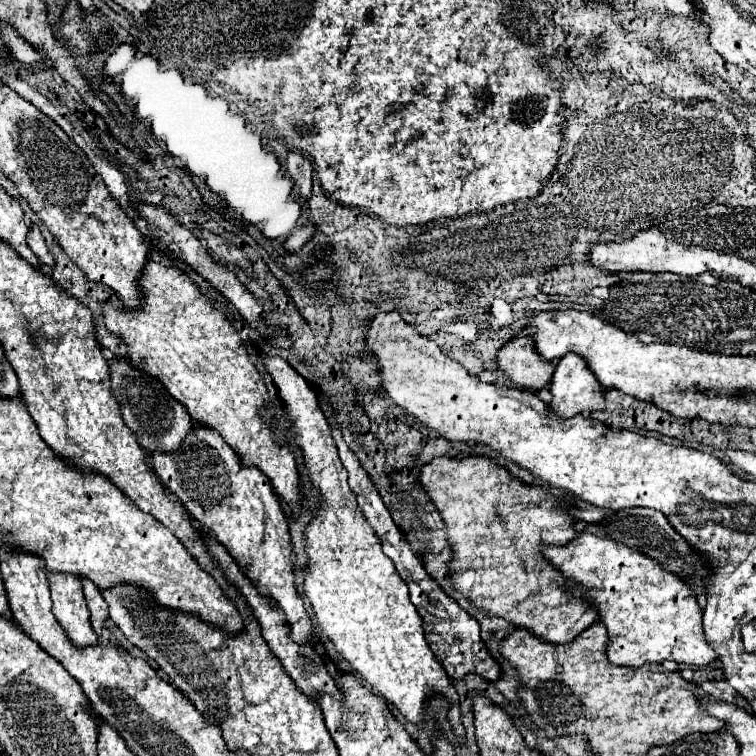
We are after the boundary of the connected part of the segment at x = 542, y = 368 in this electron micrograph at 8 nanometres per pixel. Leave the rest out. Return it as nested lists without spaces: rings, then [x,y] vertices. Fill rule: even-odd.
[[[530,335],[508,341],[498,351],[498,365],[506,377],[532,391],[544,389],[556,369],[552,361],[546,361],[538,355],[534,339]]]

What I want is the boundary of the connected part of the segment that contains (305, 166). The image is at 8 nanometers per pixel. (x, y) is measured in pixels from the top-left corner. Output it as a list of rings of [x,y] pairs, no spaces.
[[[290,151],[288,159],[286,159],[286,167],[288,167],[290,179],[298,185],[300,195],[304,199],[308,199],[310,191],[312,191],[312,163],[310,163],[310,159],[302,157],[300,153]]]

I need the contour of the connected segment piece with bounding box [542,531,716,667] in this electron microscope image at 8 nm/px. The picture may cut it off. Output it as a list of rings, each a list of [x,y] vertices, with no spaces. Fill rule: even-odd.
[[[588,531],[580,533],[568,545],[546,547],[542,553],[568,579],[580,583],[588,601],[598,607],[600,621],[606,625],[610,637],[610,663],[642,667],[644,663],[662,663],[668,659],[706,667],[716,661],[716,653],[702,633],[702,607],[692,587],[666,571],[656,559]]]

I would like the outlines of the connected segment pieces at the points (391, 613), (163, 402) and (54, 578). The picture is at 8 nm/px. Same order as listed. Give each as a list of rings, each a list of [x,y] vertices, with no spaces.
[[[264,357],[264,365],[292,419],[292,435],[304,451],[310,479],[324,499],[322,511],[306,529],[310,567],[304,573],[304,591],[312,603],[318,629],[330,637],[336,651],[350,663],[354,675],[396,705],[410,723],[422,723],[422,711],[430,691],[448,697],[452,701],[450,723],[454,733],[464,739],[464,727],[458,715],[458,693],[424,639],[422,621],[416,607],[410,603],[406,583],[396,573],[392,559],[384,555],[380,539],[348,487],[348,473],[338,457],[330,423],[318,405],[316,391],[284,359]]]
[[[110,361],[110,383],[120,403],[126,425],[136,433],[138,443],[144,449],[172,451],[172,449],[178,449],[182,441],[192,433],[194,423],[188,417],[188,411],[184,409],[184,405],[180,405],[174,397],[168,397],[164,385],[156,383],[156,379],[146,377],[138,369],[132,369],[128,361],[120,361],[120,363]]]
[[[48,573],[48,583],[52,593],[52,613],[66,629],[70,641],[76,647],[98,645],[98,635],[92,633],[90,627],[90,613],[80,577],[72,573]]]

